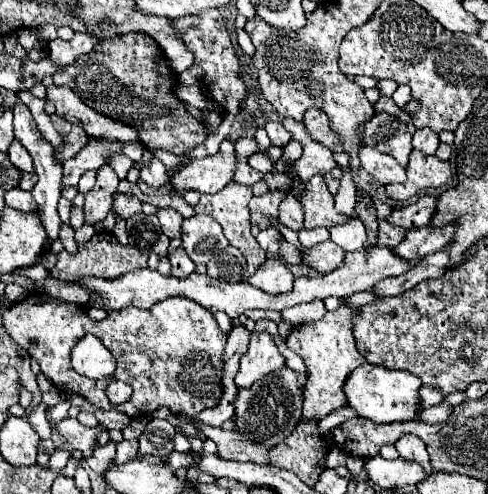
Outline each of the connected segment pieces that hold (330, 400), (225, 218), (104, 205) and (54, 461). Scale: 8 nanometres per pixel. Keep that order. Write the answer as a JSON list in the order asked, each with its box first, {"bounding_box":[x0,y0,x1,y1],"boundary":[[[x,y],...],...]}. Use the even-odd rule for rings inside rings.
[{"bounding_box":[289,303,365,421],"boundary":[[[341,303],[337,311],[325,313],[319,321],[309,321],[309,323],[303,323],[303,325],[295,325],[293,331],[289,333],[289,349],[295,351],[305,361],[305,367],[307,367],[307,383],[303,385],[303,421],[311,421],[311,419],[321,421],[331,411],[347,405],[347,397],[343,393],[343,383],[345,383],[347,375],[355,367],[359,367],[359,365],[365,363],[365,359],[357,351],[355,339],[353,339],[353,323],[351,323],[351,319],[355,317],[355,311],[359,311],[359,309],[347,309]]]},{"bounding_box":[195,181,265,279],"boundary":[[[231,181],[227,187],[223,187],[215,195],[201,195],[199,203],[195,205],[195,213],[209,215],[217,223],[221,223],[221,227],[223,227],[225,237],[229,239],[229,243],[233,247],[237,247],[245,255],[245,259],[247,259],[247,275],[245,275],[245,279],[249,279],[251,273],[257,271],[257,267],[265,261],[265,251],[259,247],[259,243],[255,241],[255,237],[251,235],[251,223],[249,223],[249,201],[251,201],[251,197],[253,197],[251,187],[239,185],[239,183]]]},{"bounding_box":[83,165,119,225],"boundary":[[[103,165],[101,169],[97,169],[97,183],[85,195],[83,211],[87,225],[95,225],[97,221],[103,221],[107,217],[107,213],[111,211],[113,195],[117,193],[117,185],[119,185],[119,177],[111,167]]]},{"bounding_box":[47,449,69,471],"boundary":[[[55,449],[55,453],[51,455],[47,467],[49,469],[55,469],[55,471],[61,471],[69,461],[69,451],[63,451],[63,449]]]}]

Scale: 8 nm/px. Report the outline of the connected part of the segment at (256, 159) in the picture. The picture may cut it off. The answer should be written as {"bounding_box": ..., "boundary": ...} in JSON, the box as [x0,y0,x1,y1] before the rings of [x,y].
{"bounding_box":[247,153,271,173],"boundary":[[[261,153],[251,155],[251,157],[247,159],[247,163],[249,163],[249,167],[253,167],[255,171],[261,171],[261,173],[271,171],[271,161],[269,161],[265,155],[261,155]]]}

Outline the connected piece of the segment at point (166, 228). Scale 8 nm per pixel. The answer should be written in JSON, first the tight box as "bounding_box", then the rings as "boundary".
{"bounding_box":[157,209,183,239],"boundary":[[[159,209],[157,217],[159,217],[159,223],[161,223],[161,231],[169,239],[175,239],[175,237],[181,235],[181,223],[183,223],[181,213],[177,213],[175,209]]]}

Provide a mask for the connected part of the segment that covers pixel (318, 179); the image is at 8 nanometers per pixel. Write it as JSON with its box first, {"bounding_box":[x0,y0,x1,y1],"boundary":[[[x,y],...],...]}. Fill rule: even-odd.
{"bounding_box":[301,175,349,229],"boundary":[[[315,175],[307,185],[305,193],[301,195],[301,203],[305,209],[305,229],[315,229],[315,227],[333,227],[347,223],[349,217],[341,215],[335,211],[333,205],[333,195],[327,191],[325,181],[321,175]]]}

